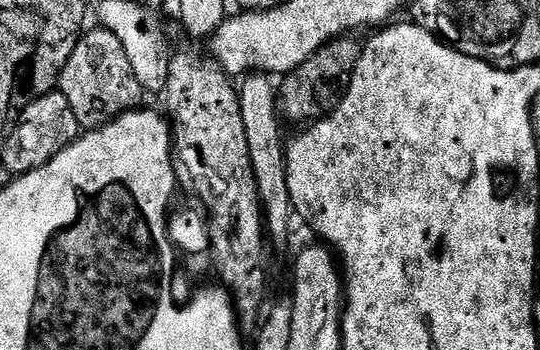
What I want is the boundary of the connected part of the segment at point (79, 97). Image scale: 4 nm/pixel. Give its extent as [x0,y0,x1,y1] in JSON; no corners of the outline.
[57,27,141,131]

